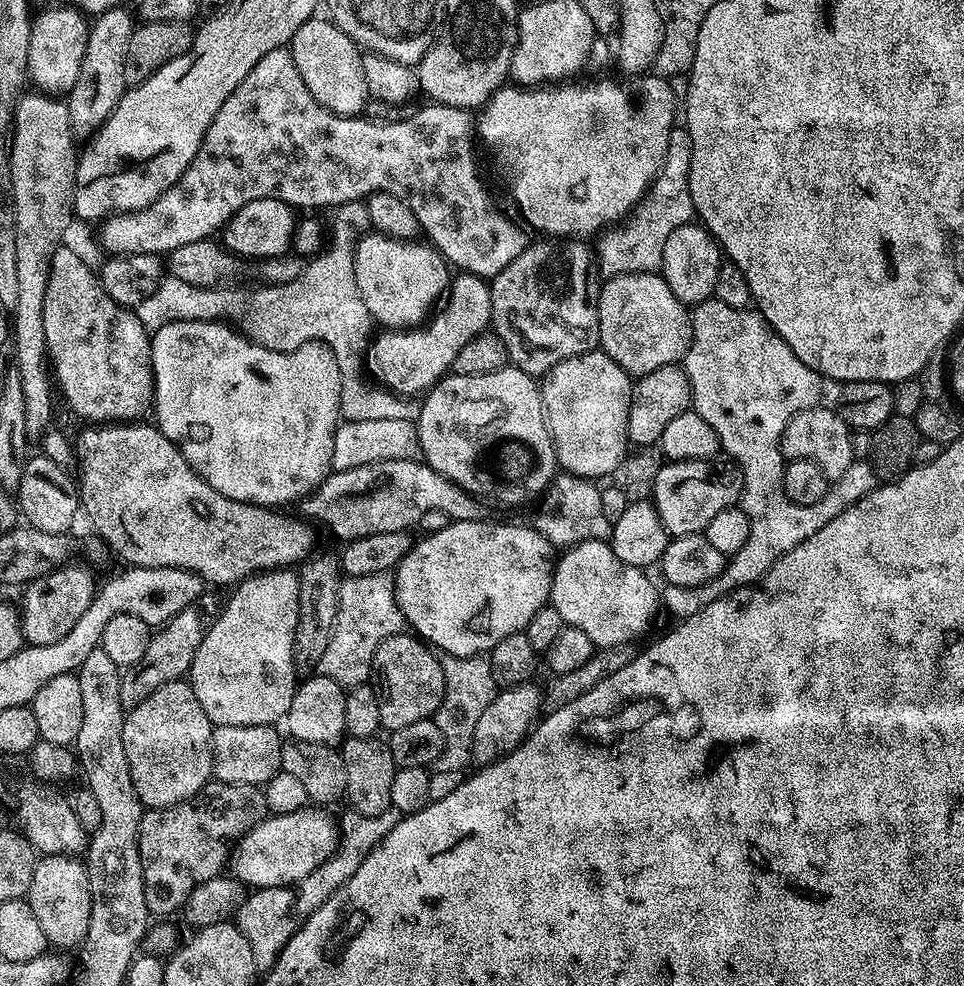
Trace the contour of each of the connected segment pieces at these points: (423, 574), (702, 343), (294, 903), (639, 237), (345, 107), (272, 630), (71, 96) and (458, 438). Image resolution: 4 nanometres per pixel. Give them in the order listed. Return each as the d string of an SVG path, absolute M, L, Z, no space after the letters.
M477 518L474 520L453 520L449 522L446 526L446 530L438 530L437 532L429 532L423 538L424 540L417 539L415 543L413 543L412 549L406 553L406 555L402 558L402 562L399 566L394 569L394 587L396 589L396 607L398 609L399 615L402 617L403 623L404 620L409 624L411 631L415 633L419 639L427 642L433 649L439 650L440 652L449 652L452 656L479 656L481 654L491 653L492 648L494 646L498 646L498 642L502 642L502 638L506 638L506 634L514 634L515 632L522 632L527 629L528 623L530 622L530 618L534 618L534 614L538 614L538 610L542 610L549 603L550 597L552 595L552 570L554 567L554 547L550 541L541 536L538 532L535 532L533 527L526 526L523 528L520 524L487 524L483 518Z
M715 298L705 300L703 304L695 305L690 312L692 318L692 344L688 353L684 356L682 367L688 375L690 390L692 391L692 408L716 432L720 440L720 447L726 453L733 456L731 459L742 469L744 486L738 501L743 508L746 518L750 518L750 538L746 538L746 546L738 550L734 555L727 557L722 574L702 586L683 588L673 584L664 584L662 588L662 604L676 615L676 618L685 620L694 614L698 614L710 602L718 598L728 596L734 590L747 588L749 584L755 584L774 566L774 562L782 554L794 550L806 538L818 534L826 522L834 522L838 514L850 510L866 494L870 494L878 487L878 477L875 468L868 462L853 462L847 476L835 481L829 487L826 498L814 506L798 506L786 498L782 491L782 468L778 461L778 433L782 428L782 416L780 420L780 404L796 404L792 406L816 406L821 403L820 373L812 371L794 355L784 341L764 323L763 319L755 311L742 308L731 308L721 300Z
M394 807L373 816L345 810L338 816L336 849L332 851L330 858L326 858L326 862L322 862L322 866L310 870L306 878L289 887L257 888L245 895L234 922L240 927L242 934L246 934L246 942L250 942L250 951L254 953L257 969L267 970L274 966L286 942L294 938L294 934L308 921L310 914L314 914L314 910L318 910L318 906L322 906L326 898L330 898L342 885L350 882L350 878L354 878L354 870L362 866L374 846L378 846L378 842L382 842L382 838L386 838L386 834L394 830L401 818L400 812Z
M682 126L673 127L662 166L644 193L644 199L632 209L622 226L613 227L599 237L601 240L596 252L594 248L594 264L598 272L600 268L604 280L622 274L660 272L662 249L666 247L666 238L670 238L670 234L674 234L678 226L693 223L694 220L694 202L690 198L688 185L691 153L692 143L687 129Z
M313 18L298 26L290 45L294 66L298 66L298 74L302 74L306 90L310 90L326 110L335 116L359 117L370 99L366 74L362 74L361 49L331 19L320 19Z
M274 568L270 572L258 572L255 576L249 576L247 580L241 580L231 589L232 597L224 608L224 613L216 621L207 625L202 642L198 646L198 654L194 654L190 683L198 702L202 702L202 710L211 718L216 726L262 726L270 724L279 725L287 717L290 710L290 702L296 693L298 683L298 665L296 663L296 631L298 630L298 575L288 568Z
M127 7L111 8L99 13L91 21L86 54L82 54L82 70L78 74L78 82L74 82L74 86L66 94L72 131L77 137L88 138L95 134L106 122L106 118L110 118L110 114L124 96L126 50L130 50L130 38L138 27L137 17L133 13L132 17L128 11Z
M509 366L502 370L494 370L494 374L474 374L473 376L458 376L449 374L428 389L423 397L424 405L420 408L420 418L415 421L417 433L420 436L420 451L423 463L429 464L433 471L452 480L459 488L464 489L477 501L489 500L492 504L528 504L531 500L539 501L547 493L549 485L558 475L556 463L556 447L552 441L552 431L548 428L548 415L544 413L544 403L540 397L540 384L531 376L527 376L521 368Z

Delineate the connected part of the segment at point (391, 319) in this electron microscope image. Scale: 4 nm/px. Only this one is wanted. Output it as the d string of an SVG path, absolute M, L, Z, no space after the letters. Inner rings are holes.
M372 230L361 235L360 240L356 243L354 278L358 281L358 294L362 294L362 302L366 302L366 310L377 325L384 324L380 326L403 330L422 324L450 287L448 261L437 248L432 247L431 243L419 244L418 241L419 239L416 238L396 240L392 236L384 236L380 232Z

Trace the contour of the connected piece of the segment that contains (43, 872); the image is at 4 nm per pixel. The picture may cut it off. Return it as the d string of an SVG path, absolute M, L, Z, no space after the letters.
M45 856L37 859L26 899L30 910L34 910L38 923L42 925L42 934L46 934L53 949L79 949L90 926L92 905L88 869L83 859L76 856Z

